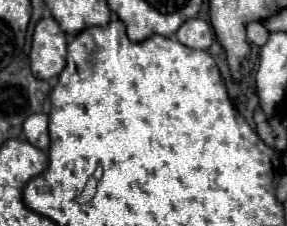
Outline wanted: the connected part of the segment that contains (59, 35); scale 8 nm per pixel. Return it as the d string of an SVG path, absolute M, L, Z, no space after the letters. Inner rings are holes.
M48 16L38 20L30 50L30 68L36 78L54 80L66 66L66 32Z

